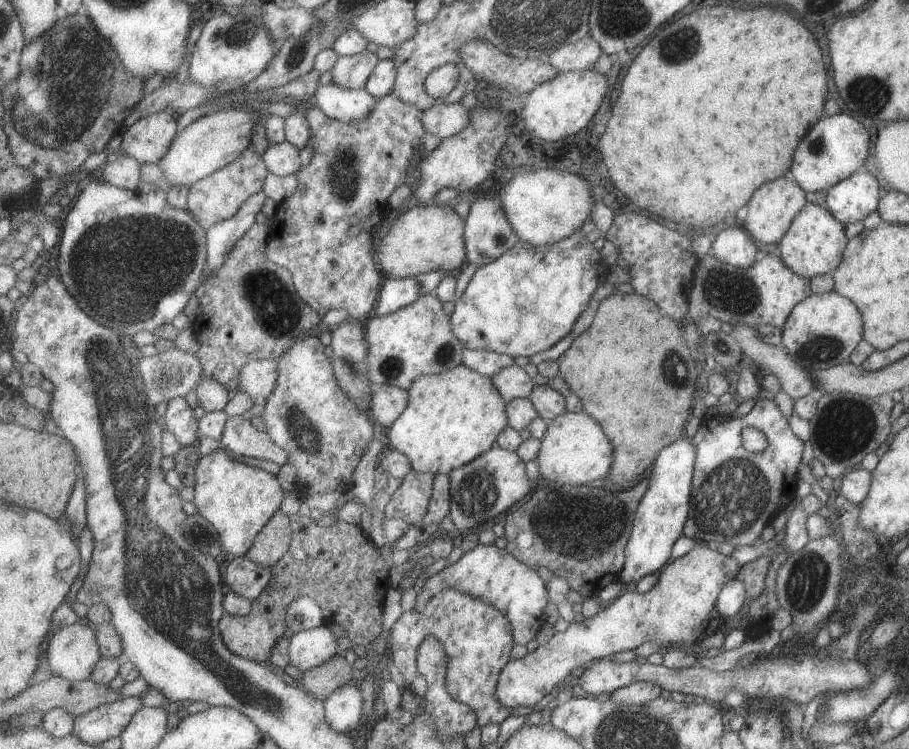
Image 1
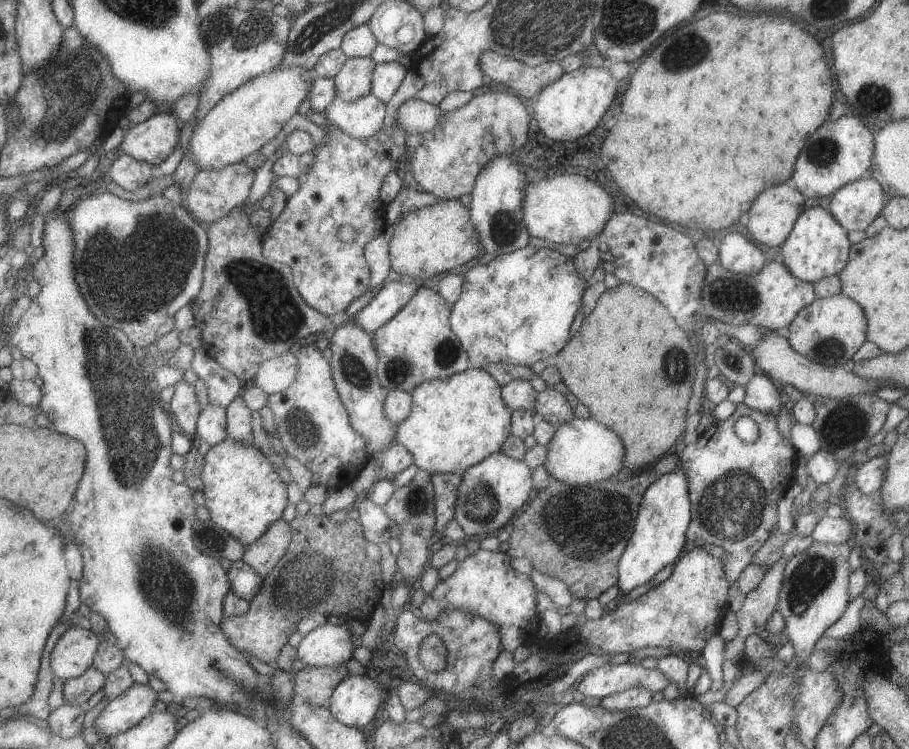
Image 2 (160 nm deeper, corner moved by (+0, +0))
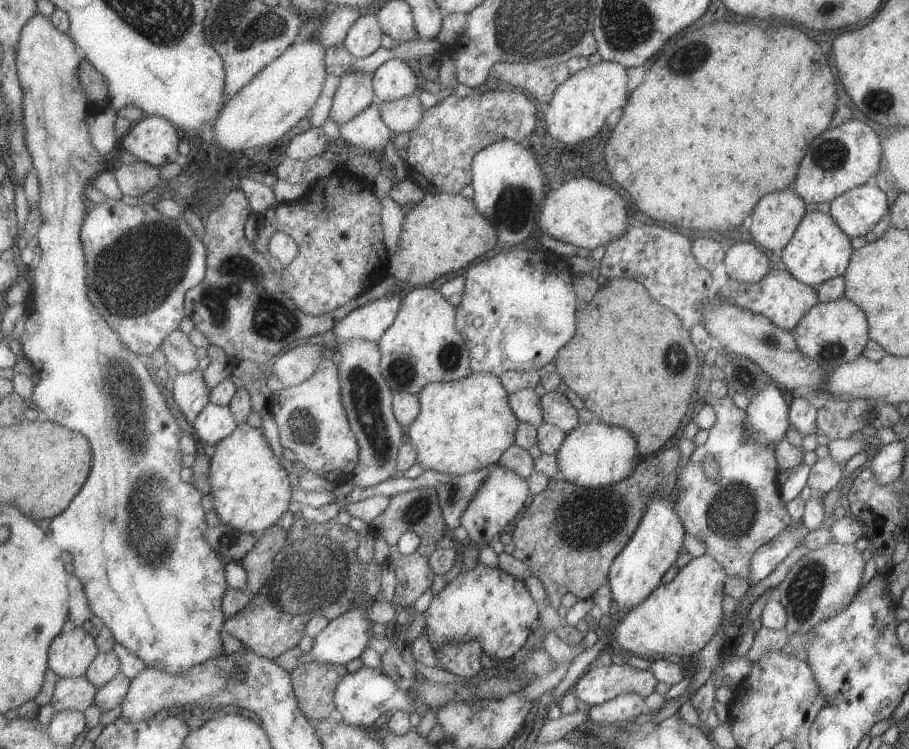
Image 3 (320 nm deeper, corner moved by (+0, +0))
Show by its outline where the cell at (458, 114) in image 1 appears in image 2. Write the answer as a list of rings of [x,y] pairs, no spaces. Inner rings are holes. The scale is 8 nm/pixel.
[[[414,96],[398,108],[398,126],[404,128],[409,135],[422,135],[439,126],[442,114],[438,105]]]

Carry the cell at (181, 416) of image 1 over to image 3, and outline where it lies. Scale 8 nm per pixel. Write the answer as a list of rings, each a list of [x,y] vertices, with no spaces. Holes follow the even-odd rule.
[[[203,370],[174,373],[172,392],[176,407],[192,424],[197,420],[205,406],[212,402],[212,388],[207,386]]]

